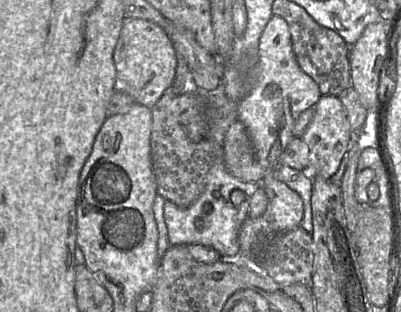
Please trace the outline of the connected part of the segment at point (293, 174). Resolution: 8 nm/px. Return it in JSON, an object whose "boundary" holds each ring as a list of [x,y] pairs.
{"boundary":[[[280,165],[274,171],[274,176],[278,180],[284,182],[289,188],[293,189],[301,196],[304,213],[299,226],[308,233],[313,232],[311,196],[314,175],[316,174],[312,171],[298,170],[287,165]]]}

